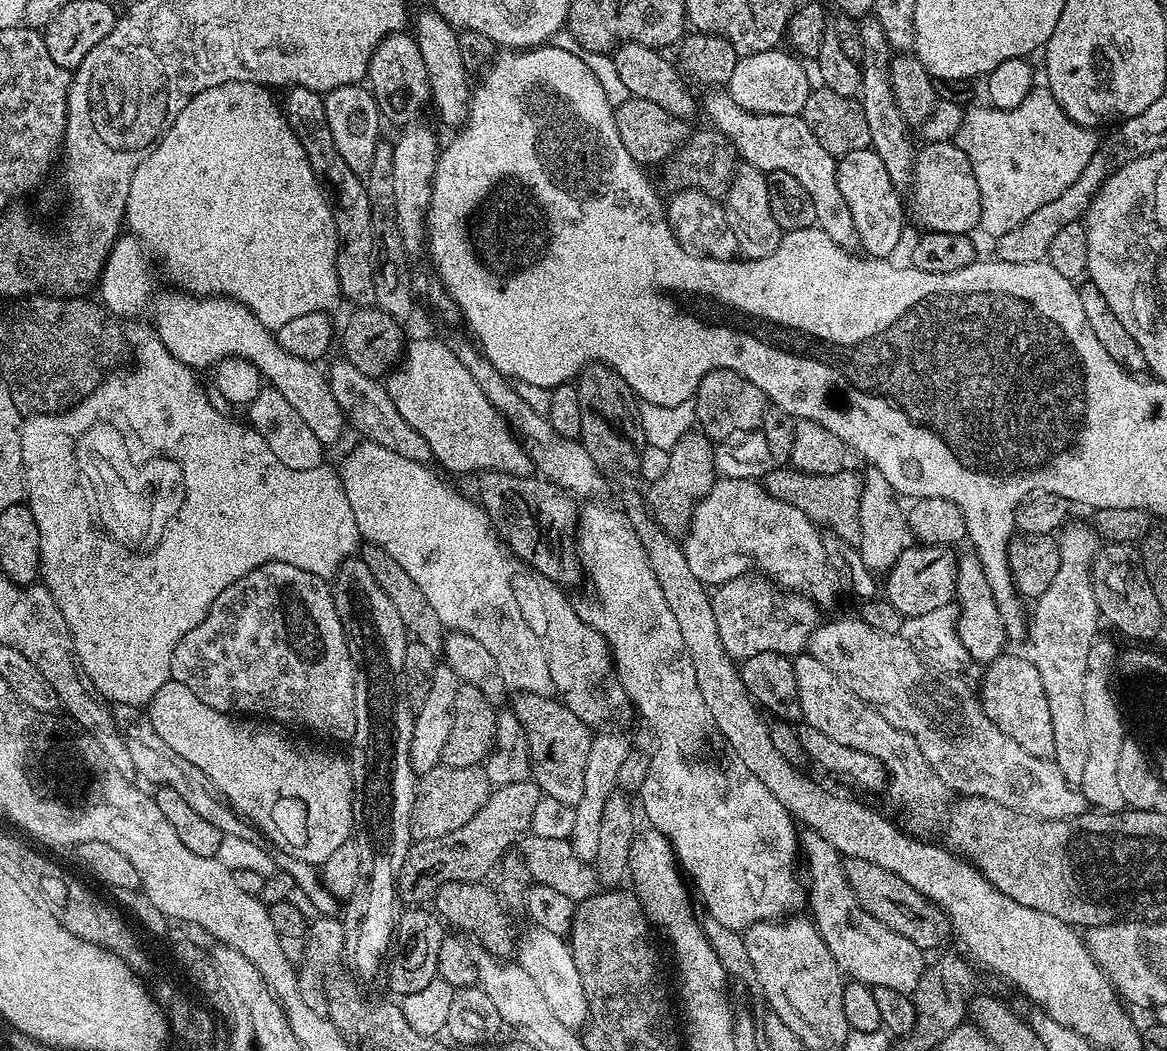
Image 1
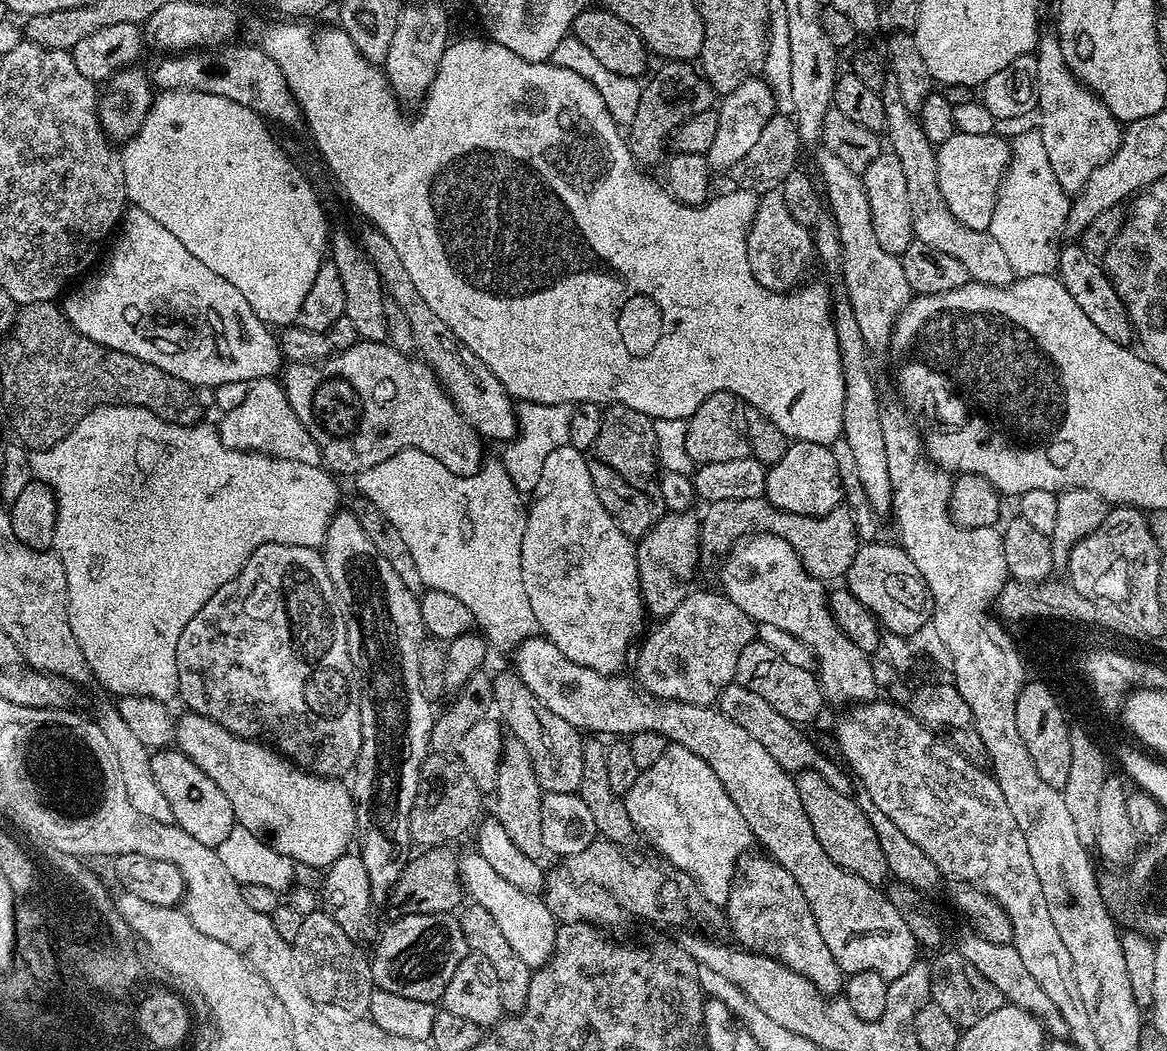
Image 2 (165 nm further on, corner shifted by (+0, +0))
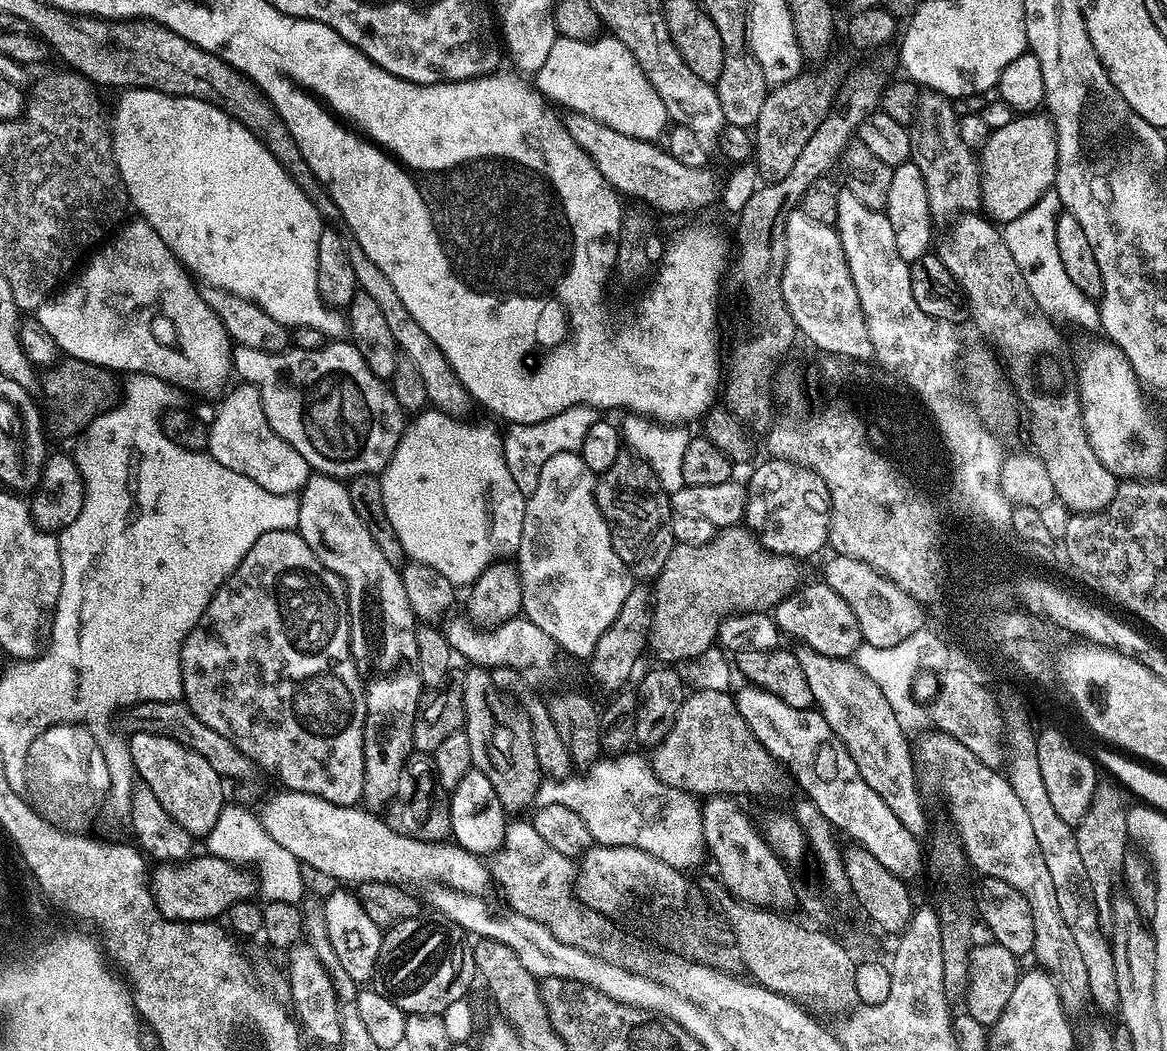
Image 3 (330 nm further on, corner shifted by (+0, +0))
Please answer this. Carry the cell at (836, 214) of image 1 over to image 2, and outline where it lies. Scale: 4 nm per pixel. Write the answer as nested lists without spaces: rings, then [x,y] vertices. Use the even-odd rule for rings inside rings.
[[[829,152],[823,155],[818,162],[822,172],[820,180],[841,242],[840,274],[844,276],[844,292],[855,312],[866,346],[872,350],[885,349],[889,345],[897,319],[912,299],[912,291],[906,281],[906,274],[902,271],[899,257],[884,251],[877,241],[863,179],[836,155]]]

